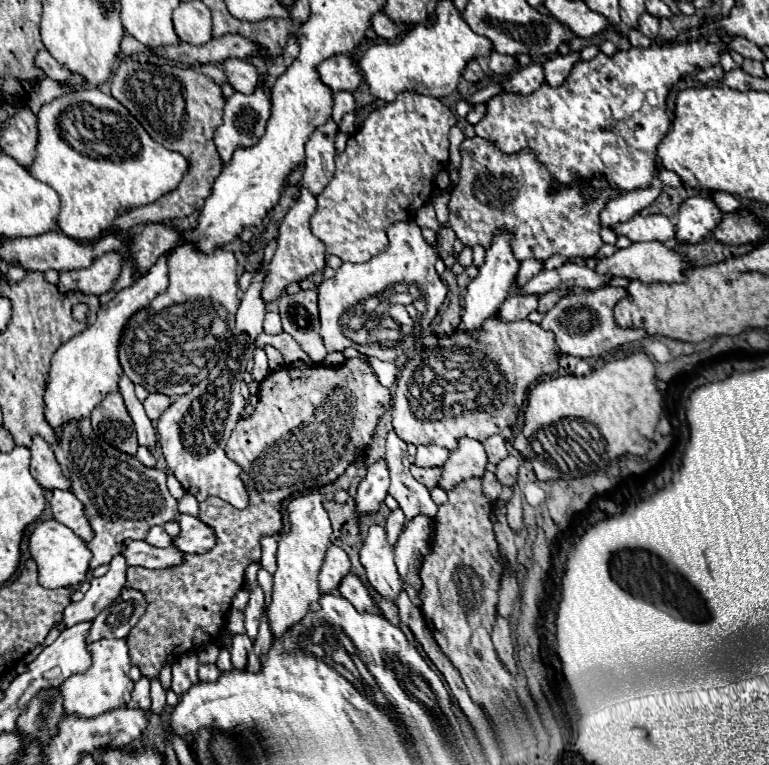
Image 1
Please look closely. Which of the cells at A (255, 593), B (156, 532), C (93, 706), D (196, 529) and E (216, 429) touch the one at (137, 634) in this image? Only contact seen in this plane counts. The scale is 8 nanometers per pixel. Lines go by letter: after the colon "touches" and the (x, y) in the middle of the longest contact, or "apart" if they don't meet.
A: touches (244, 571)
B: apart
C: touches (128, 651)
D: touches (212, 534)
E: touches (239, 475)

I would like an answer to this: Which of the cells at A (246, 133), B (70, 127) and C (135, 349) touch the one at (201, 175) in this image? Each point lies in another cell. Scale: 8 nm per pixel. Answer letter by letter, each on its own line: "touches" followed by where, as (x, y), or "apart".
A: touches (214, 133)
B: touches (157, 143)
C: touches (146, 223)

